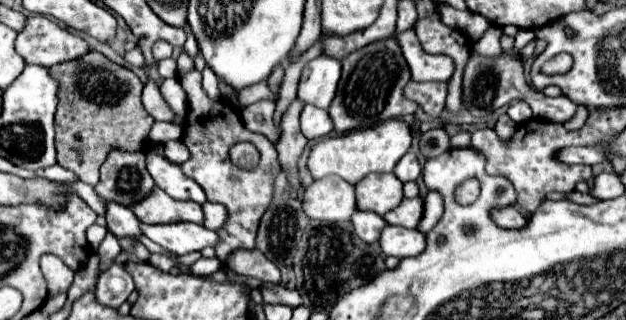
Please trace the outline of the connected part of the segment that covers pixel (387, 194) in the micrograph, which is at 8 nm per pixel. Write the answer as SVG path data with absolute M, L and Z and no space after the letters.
M370 173L356 183L356 205L378 215L388 213L402 201L402 183L394 173Z

